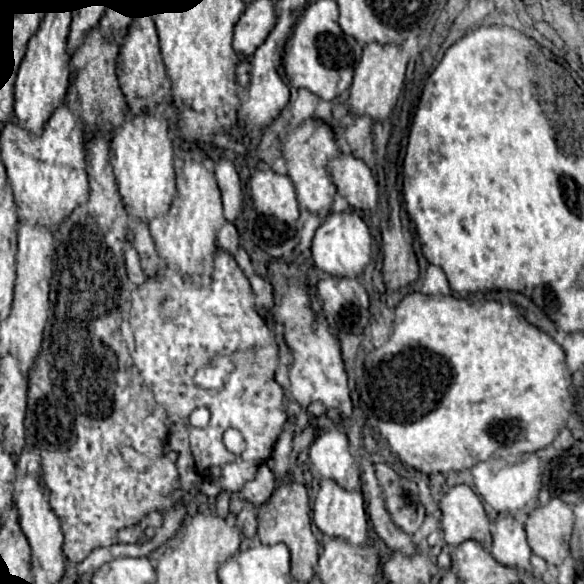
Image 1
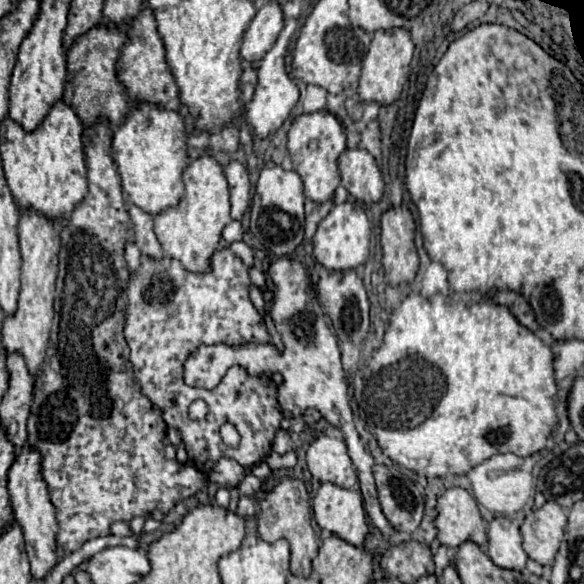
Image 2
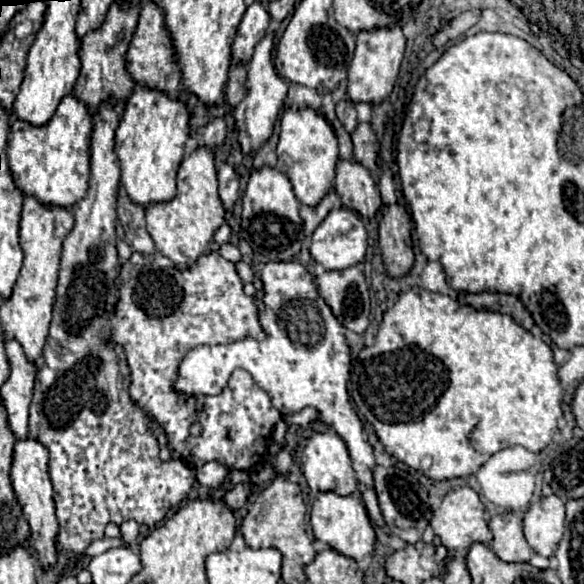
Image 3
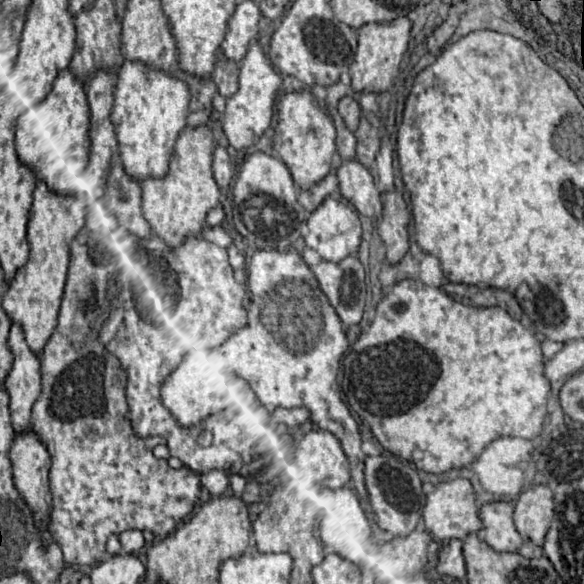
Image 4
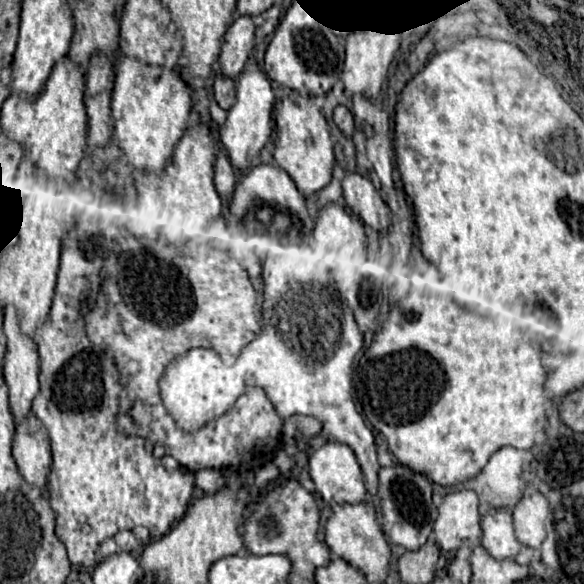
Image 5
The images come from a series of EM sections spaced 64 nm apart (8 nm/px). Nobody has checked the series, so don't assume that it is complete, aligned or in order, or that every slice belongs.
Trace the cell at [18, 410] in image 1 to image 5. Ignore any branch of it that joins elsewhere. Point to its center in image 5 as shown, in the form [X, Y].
[22, 362]

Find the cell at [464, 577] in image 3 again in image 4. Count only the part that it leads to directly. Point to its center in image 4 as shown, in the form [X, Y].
[451, 562]

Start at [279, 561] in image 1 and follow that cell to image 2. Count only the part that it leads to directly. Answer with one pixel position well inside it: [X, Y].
[259, 574]

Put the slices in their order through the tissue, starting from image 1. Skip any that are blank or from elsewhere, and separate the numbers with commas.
1, 2, 3, 4, 5

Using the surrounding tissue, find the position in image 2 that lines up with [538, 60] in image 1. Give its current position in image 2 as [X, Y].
[537, 56]

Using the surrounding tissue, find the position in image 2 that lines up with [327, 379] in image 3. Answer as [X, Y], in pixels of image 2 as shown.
[325, 387]

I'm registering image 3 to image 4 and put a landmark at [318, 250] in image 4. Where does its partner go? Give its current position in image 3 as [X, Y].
[322, 258]

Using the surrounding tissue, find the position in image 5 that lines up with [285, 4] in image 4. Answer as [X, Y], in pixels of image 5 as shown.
[279, 18]

